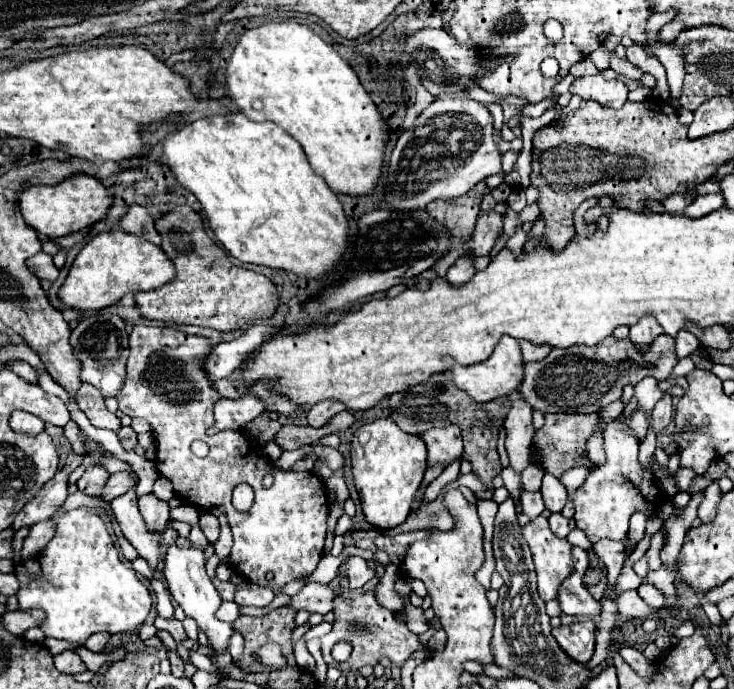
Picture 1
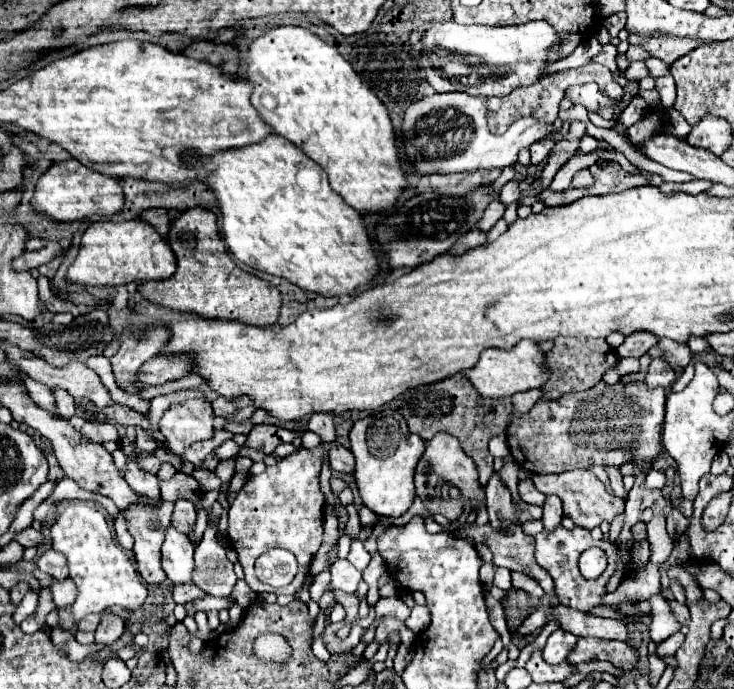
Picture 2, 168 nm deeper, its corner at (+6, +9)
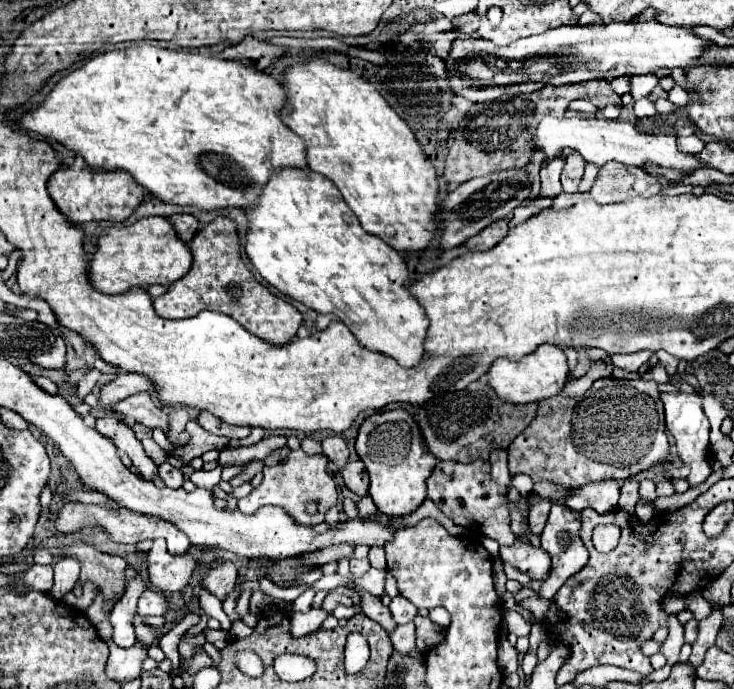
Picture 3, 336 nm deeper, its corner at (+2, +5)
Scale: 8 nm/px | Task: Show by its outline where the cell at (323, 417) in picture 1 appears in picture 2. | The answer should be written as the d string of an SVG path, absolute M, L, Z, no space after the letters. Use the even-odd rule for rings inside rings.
M314 412L308 420L308 428L316 432L324 442L332 442L336 438L334 434L334 414L330 412Z

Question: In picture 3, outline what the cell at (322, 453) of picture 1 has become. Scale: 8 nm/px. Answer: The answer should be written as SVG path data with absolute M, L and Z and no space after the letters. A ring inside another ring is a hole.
M360 460L348 462L340 470L340 476L344 478L348 490L352 490L358 496L368 496L368 472Z

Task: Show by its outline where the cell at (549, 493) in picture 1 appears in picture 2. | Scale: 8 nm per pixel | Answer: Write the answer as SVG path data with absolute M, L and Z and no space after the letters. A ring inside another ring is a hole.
M548 496L544 502L544 528L546 530L554 530L562 520L562 500L558 496Z

